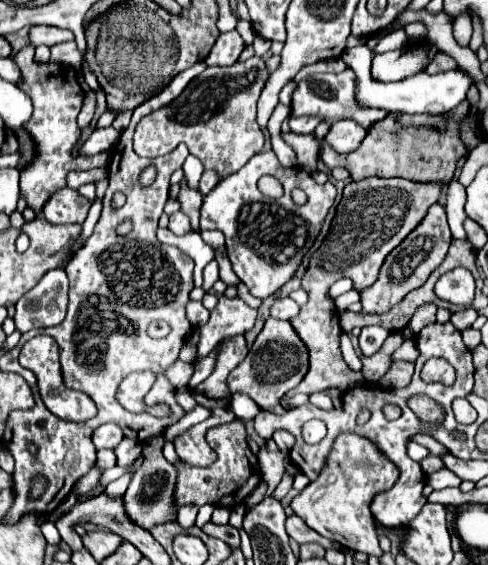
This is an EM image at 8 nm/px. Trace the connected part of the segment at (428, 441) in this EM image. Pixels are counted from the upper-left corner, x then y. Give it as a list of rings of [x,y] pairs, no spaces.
[[[418,433],[414,435],[411,440],[422,444],[429,449],[431,454],[436,456],[440,456],[448,452],[448,450],[442,444],[436,441],[432,436],[427,434]]]

